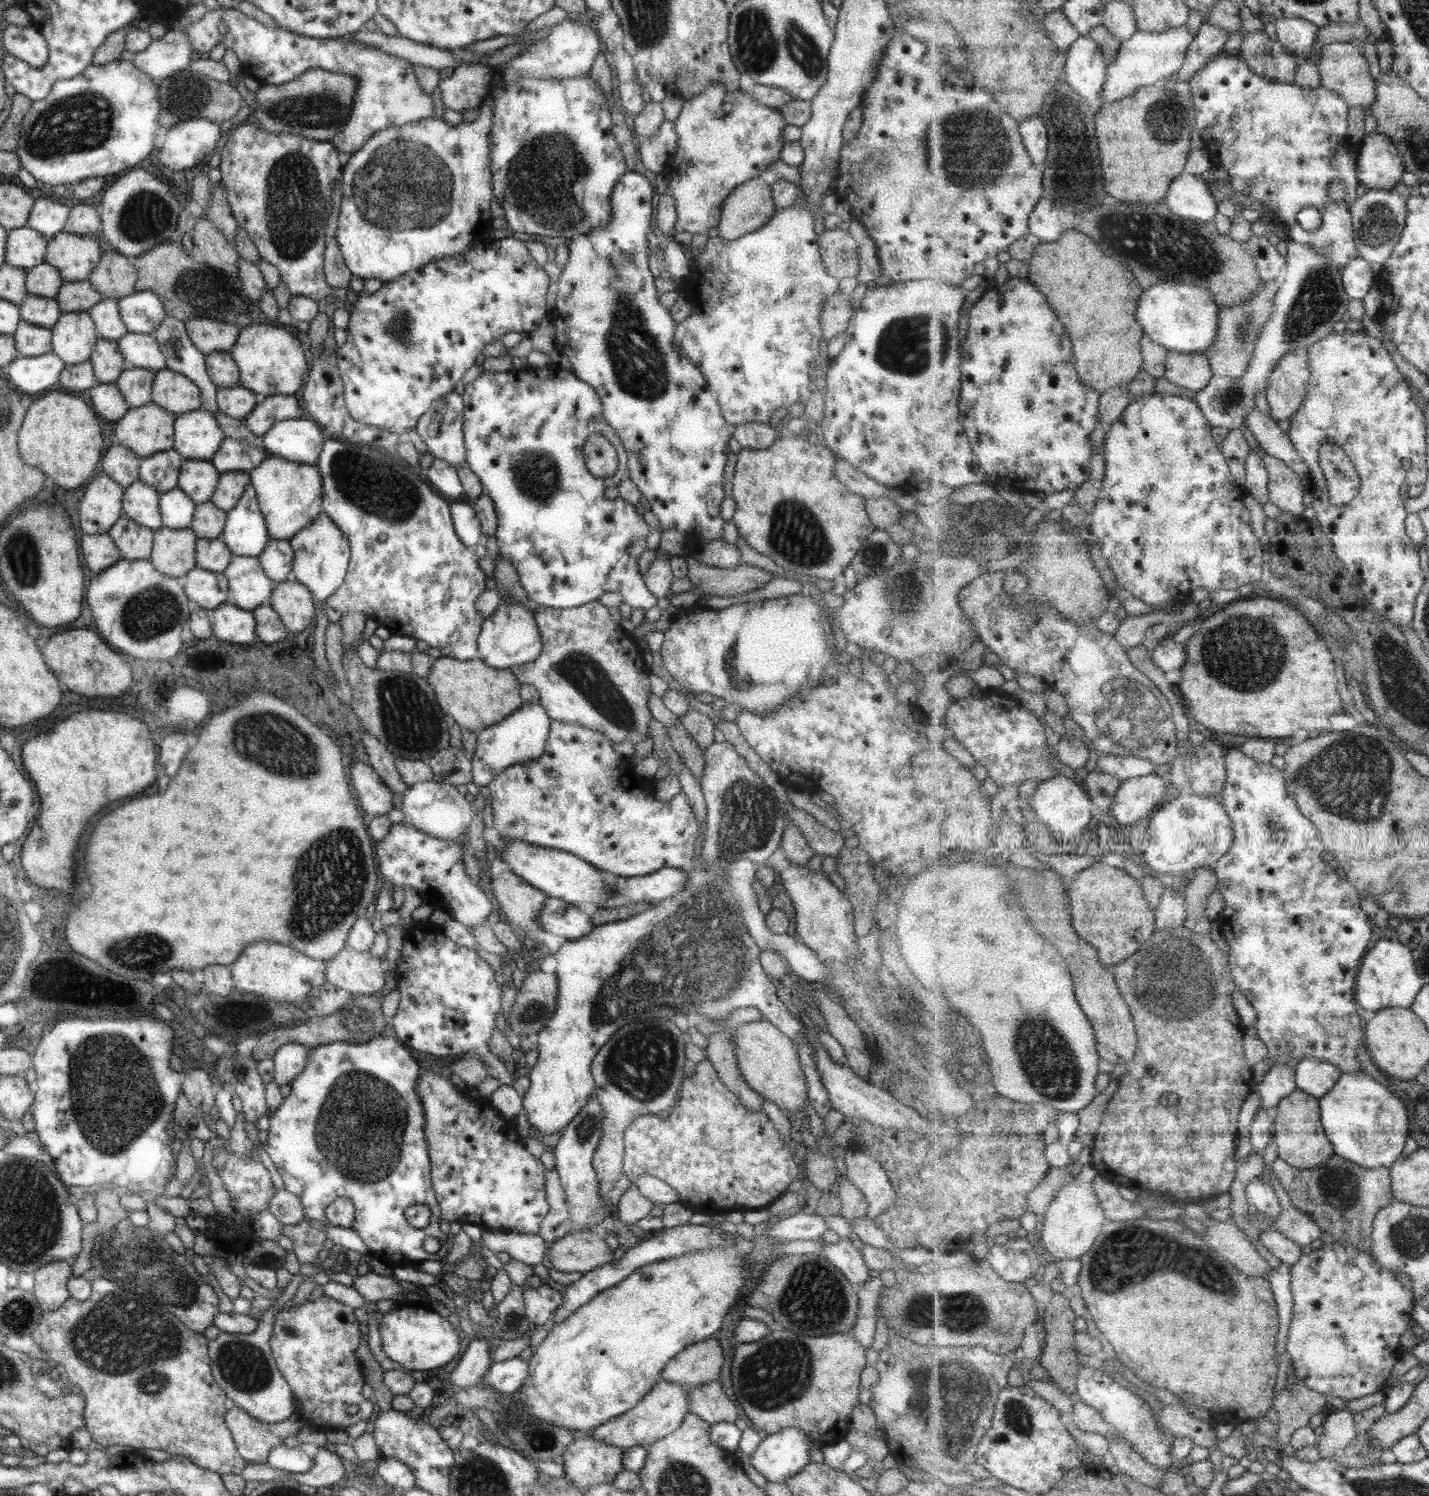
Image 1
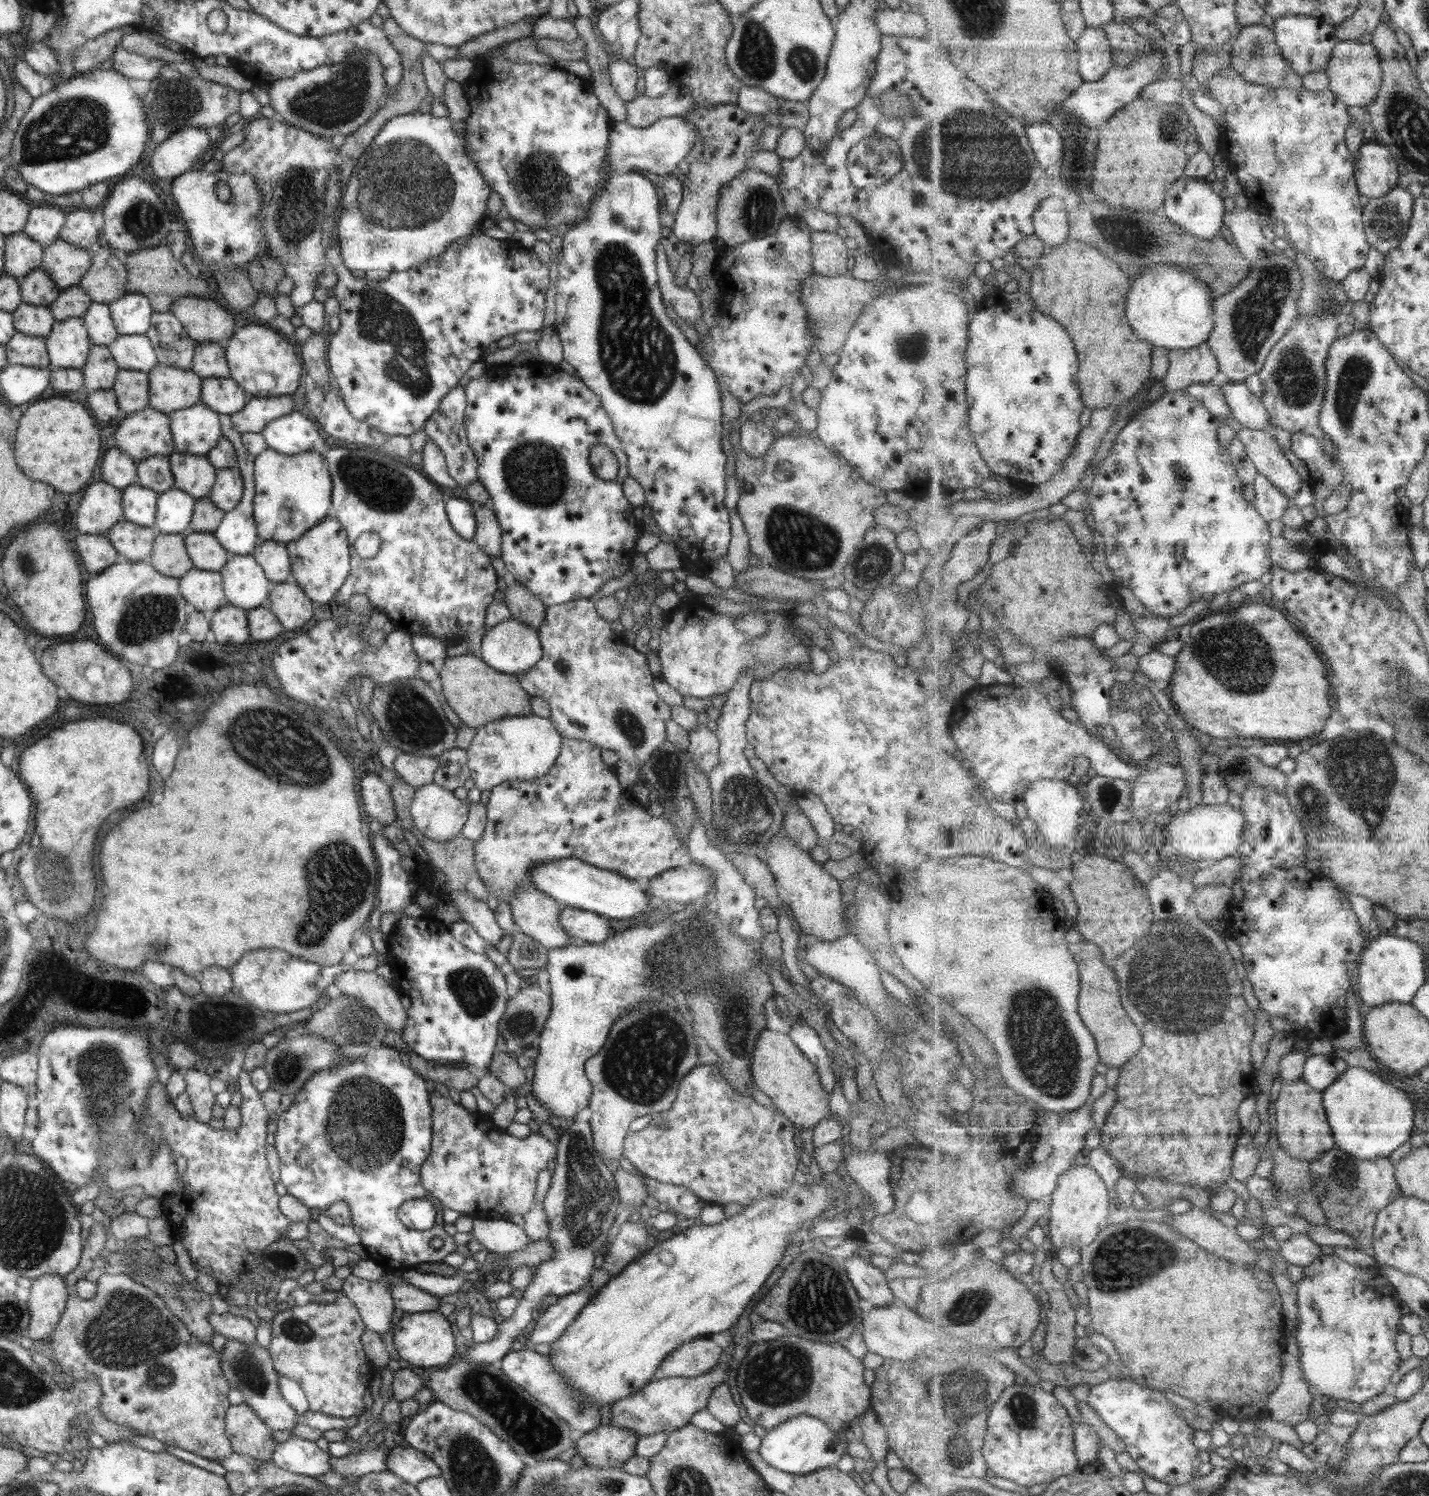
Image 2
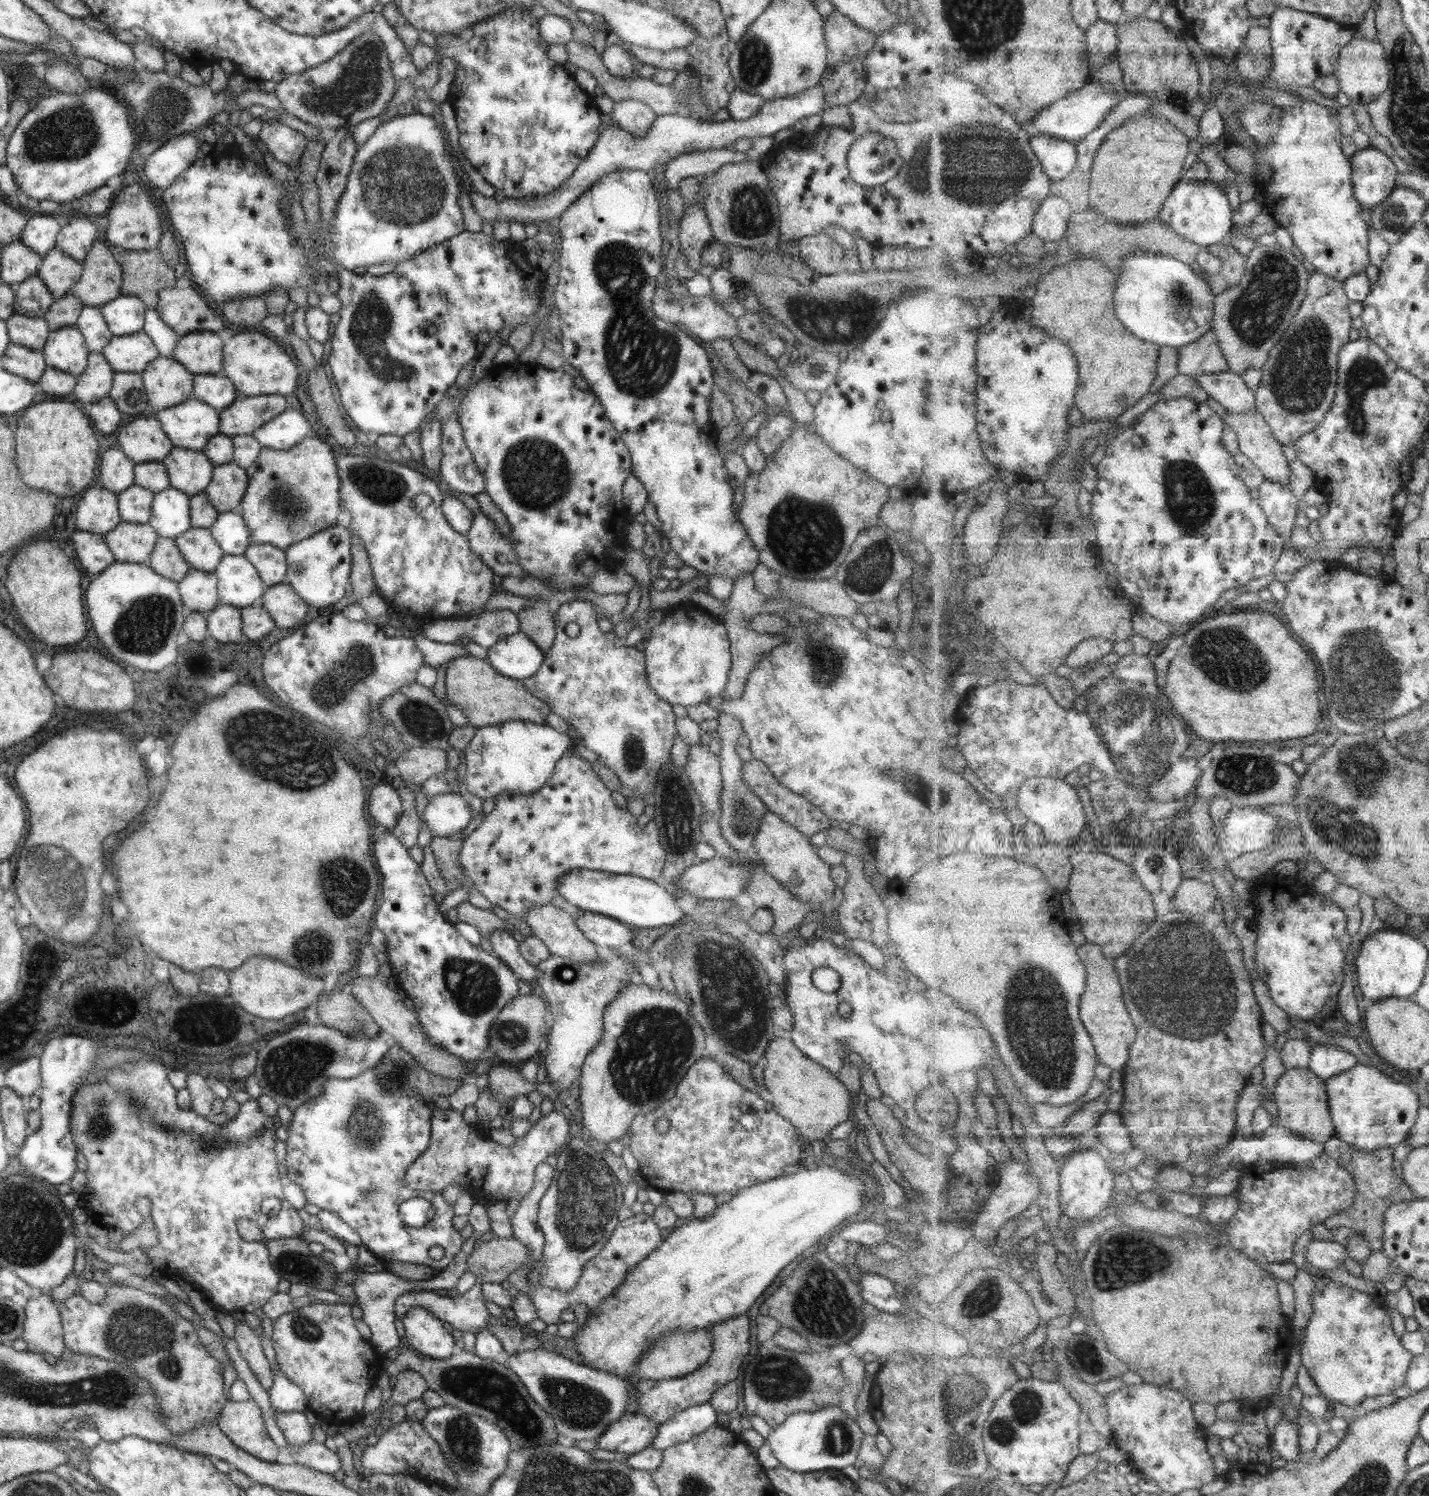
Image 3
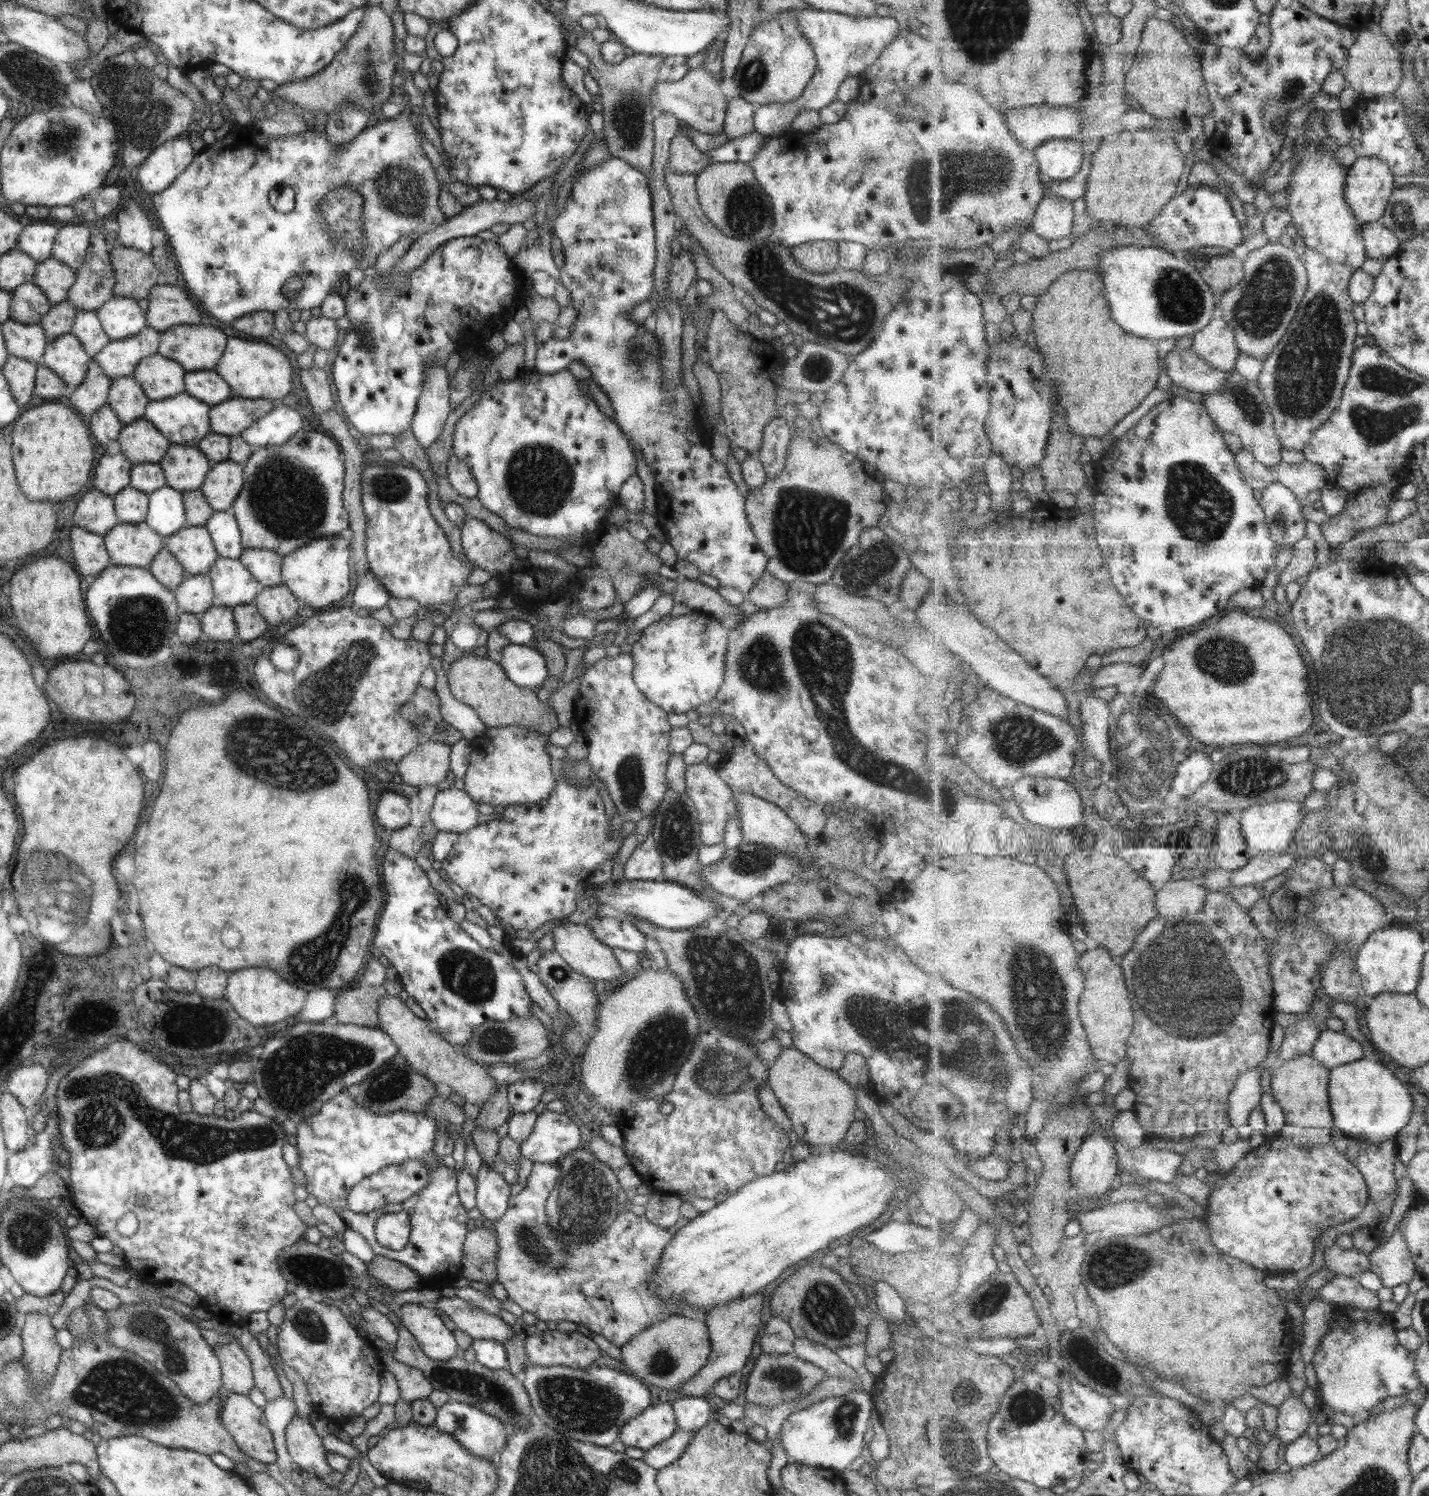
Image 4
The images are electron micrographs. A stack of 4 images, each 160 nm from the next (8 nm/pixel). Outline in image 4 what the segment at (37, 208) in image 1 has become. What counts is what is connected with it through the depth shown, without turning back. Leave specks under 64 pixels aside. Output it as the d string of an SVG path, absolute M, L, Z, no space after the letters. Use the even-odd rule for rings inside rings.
M31 222L20 234L18 250L36 259L37 264L50 257L53 239L58 231L55 222Z

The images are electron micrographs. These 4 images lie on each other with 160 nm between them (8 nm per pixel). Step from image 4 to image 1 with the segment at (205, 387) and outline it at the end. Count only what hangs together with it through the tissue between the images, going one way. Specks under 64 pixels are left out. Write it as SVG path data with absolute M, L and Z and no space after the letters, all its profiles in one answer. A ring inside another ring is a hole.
M240 384L233 387L216 387L216 408L237 420L243 420L259 399L253 391Z

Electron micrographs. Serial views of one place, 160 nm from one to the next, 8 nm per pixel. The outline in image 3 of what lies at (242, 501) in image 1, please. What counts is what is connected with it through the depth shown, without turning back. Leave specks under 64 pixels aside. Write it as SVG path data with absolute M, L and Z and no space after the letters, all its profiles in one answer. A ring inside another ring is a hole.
M146 309L142 331L156 346L158 357L173 359L173 349L179 336L162 322L155 309ZM238 510L218 513L209 530L213 541L225 555L241 556L251 543L245 521Z

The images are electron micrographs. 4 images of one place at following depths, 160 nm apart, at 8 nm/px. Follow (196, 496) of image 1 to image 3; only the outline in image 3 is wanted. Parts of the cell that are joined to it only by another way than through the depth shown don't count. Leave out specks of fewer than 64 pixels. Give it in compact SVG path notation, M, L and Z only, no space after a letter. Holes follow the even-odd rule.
M173 447L161 463L169 486L188 496L203 492L211 482L214 466L202 452Z

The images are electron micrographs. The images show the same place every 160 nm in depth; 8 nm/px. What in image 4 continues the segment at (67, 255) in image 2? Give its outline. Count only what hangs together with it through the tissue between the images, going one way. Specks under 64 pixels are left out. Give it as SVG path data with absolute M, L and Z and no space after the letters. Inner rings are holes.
M50 256L36 265L32 283L41 289L49 304L54 305L67 298L67 290L75 277L75 270Z

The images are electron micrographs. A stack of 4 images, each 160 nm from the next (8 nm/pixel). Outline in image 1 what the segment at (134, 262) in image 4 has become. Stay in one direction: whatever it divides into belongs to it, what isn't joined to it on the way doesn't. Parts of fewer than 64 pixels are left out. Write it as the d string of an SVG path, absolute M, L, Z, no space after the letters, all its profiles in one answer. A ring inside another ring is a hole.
M179 241L157 245L134 263L138 279L134 292L149 289L163 303L167 316L185 323L187 318L211 318L219 322L237 325L237 316L246 314L245 298L241 289L221 271L204 264L201 258L186 251Z

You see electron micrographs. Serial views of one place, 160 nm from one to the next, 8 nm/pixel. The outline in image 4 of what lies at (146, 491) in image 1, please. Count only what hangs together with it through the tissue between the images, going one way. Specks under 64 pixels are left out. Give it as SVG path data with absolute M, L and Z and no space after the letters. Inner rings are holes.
M127 485L112 496L115 516L119 523L135 525L144 522L148 509L148 495Z

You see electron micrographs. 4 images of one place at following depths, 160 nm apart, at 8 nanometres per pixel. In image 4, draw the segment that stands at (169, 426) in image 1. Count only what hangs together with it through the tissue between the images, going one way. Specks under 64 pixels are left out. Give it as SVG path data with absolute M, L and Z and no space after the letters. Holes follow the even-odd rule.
M147 420L133 421L118 432L120 453L132 464L155 464L161 460L170 442Z

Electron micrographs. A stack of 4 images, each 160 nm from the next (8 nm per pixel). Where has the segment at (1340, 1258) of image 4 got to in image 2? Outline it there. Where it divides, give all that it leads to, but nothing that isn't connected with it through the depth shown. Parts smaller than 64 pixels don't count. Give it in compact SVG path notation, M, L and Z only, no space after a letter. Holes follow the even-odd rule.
M1292 1234L1286 1241L1278 1242L1280 1254L1288 1263L1297 1266L1307 1266L1321 1258L1327 1249L1317 1244L1310 1236L1303 1234Z

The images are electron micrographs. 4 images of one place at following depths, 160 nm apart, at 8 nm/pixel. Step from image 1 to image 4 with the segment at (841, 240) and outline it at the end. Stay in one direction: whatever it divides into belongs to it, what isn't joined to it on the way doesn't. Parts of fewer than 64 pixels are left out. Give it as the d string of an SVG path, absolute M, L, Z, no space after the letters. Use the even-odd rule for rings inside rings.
M811 241L790 247L793 260L806 271L829 273L837 265L837 243L835 241Z

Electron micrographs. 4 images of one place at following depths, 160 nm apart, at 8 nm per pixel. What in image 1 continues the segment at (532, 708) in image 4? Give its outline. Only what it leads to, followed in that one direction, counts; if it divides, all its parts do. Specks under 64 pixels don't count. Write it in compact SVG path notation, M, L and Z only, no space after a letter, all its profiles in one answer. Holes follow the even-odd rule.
M437 657L431 663L426 679L448 721L454 721L460 728L473 733L494 725L523 704L515 675L509 669L491 668L480 658L461 661Z

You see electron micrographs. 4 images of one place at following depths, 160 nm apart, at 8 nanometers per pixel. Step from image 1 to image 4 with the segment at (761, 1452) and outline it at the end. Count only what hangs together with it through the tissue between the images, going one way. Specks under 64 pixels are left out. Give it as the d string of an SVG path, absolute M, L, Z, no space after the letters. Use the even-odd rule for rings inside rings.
M851 1391L845 1396L832 1396L811 1404L803 1410L788 1414L781 1423L777 1436L788 1461L809 1467L845 1470L859 1457L865 1447L863 1434L872 1412L870 1394Z

